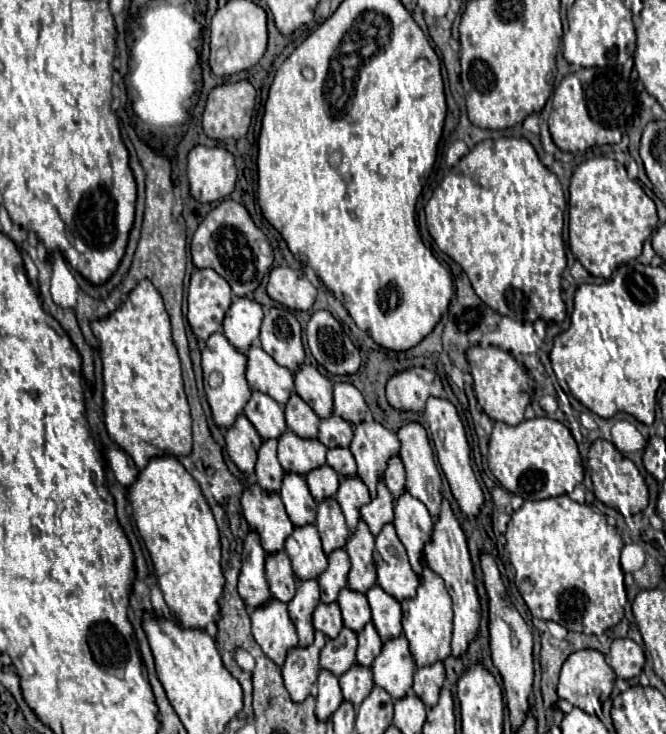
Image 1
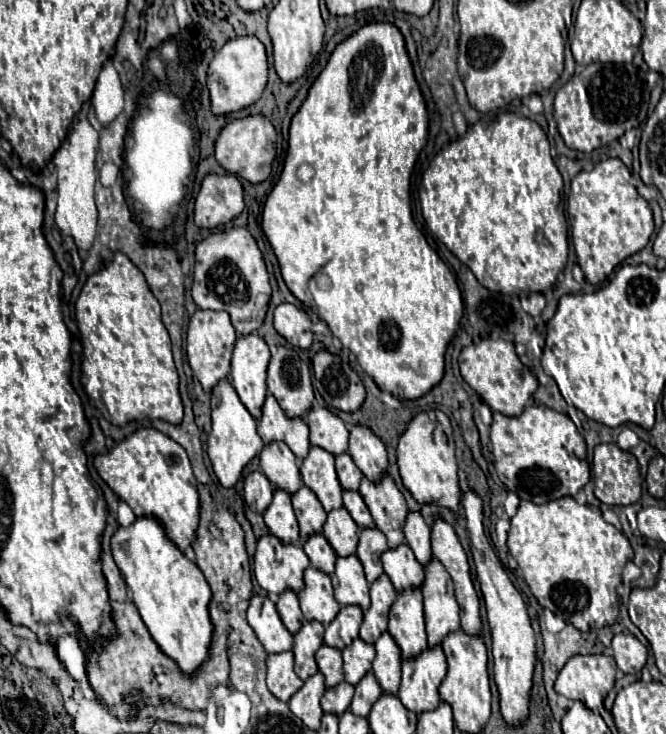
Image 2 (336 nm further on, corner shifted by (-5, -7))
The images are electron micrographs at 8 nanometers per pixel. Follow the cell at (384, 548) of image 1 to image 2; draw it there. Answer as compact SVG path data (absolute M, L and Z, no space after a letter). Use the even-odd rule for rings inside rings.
M417 587L397 593L389 611L389 633L397 641L403 659L409 659L409 655L417 655L417 651L427 647L423 597Z

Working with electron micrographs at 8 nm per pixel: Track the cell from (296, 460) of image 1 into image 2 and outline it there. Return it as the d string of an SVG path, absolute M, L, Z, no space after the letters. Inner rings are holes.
M301 487L299 491L295 491L291 495L293 501L293 509L299 521L299 529L301 529L301 543L313 535L313 533L321 533L321 527L325 523L325 509L321 507L321 501L317 499L317 495L309 489L309 487Z

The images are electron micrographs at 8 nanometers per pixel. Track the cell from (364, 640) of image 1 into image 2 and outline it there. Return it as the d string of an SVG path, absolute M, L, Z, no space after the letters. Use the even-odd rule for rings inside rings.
M369 671L361 681L359 685L355 685L355 695L353 695L353 701L351 701L351 711L355 715L369 715L373 703L377 701L377 695L381 695L383 689L379 685L379 681L375 679L373 671Z

